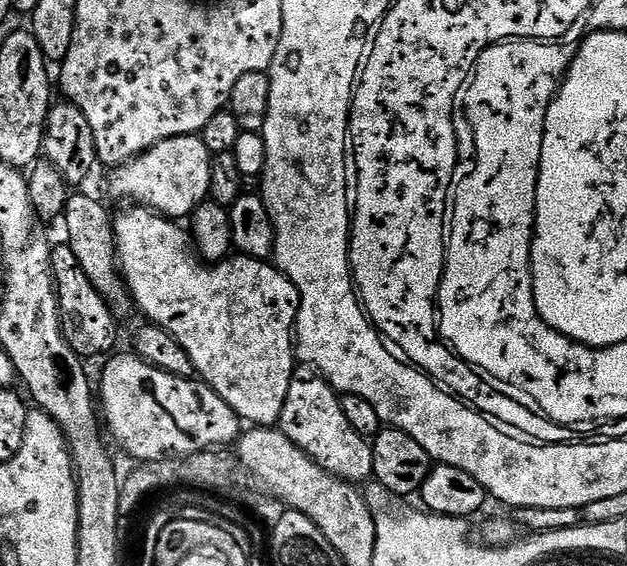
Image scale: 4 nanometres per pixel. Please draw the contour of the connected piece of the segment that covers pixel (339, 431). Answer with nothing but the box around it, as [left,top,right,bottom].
[280,365,374,484]

